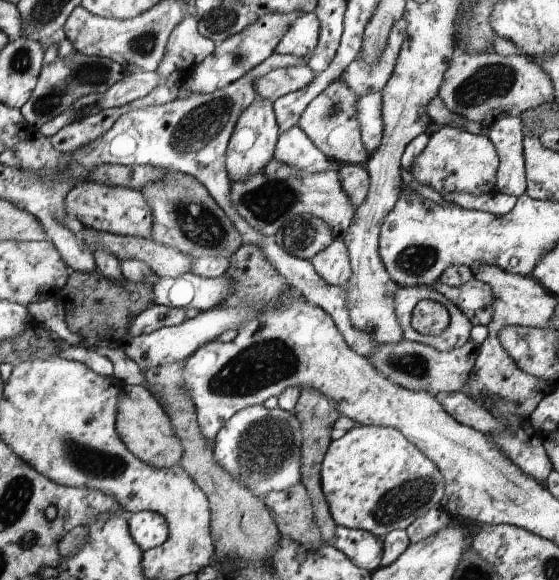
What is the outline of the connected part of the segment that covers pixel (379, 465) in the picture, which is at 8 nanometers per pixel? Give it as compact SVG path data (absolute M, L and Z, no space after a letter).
M357 424L337 438L333 437L323 458L322 487L337 525L364 529L382 538L393 530L408 528L430 508L440 508L440 498L446 494L445 480L435 462L398 429L380 425Z

